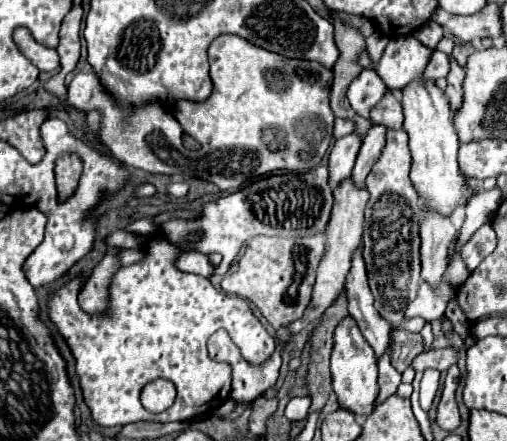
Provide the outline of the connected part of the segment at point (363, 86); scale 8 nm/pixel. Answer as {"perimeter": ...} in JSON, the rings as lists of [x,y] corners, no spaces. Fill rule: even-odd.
{"perimeter":[[[365,53],[365,57],[361,57],[361,65],[365,65],[365,71],[353,81],[353,85],[347,91],[347,97],[349,97],[349,103],[355,109],[355,113],[365,117],[367,121],[371,121],[369,113],[377,105],[377,101],[383,97],[385,83],[381,81],[381,77],[375,71],[369,69],[371,63],[369,63],[367,53]]]}

